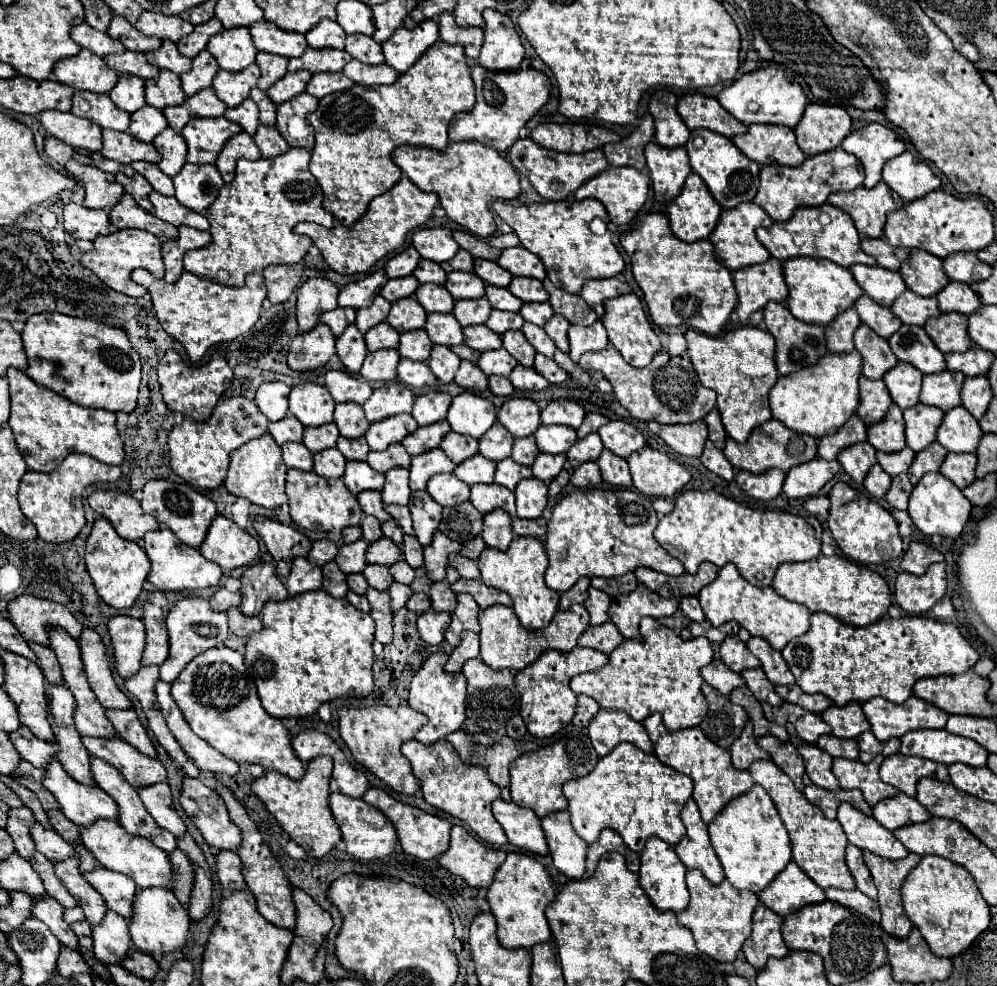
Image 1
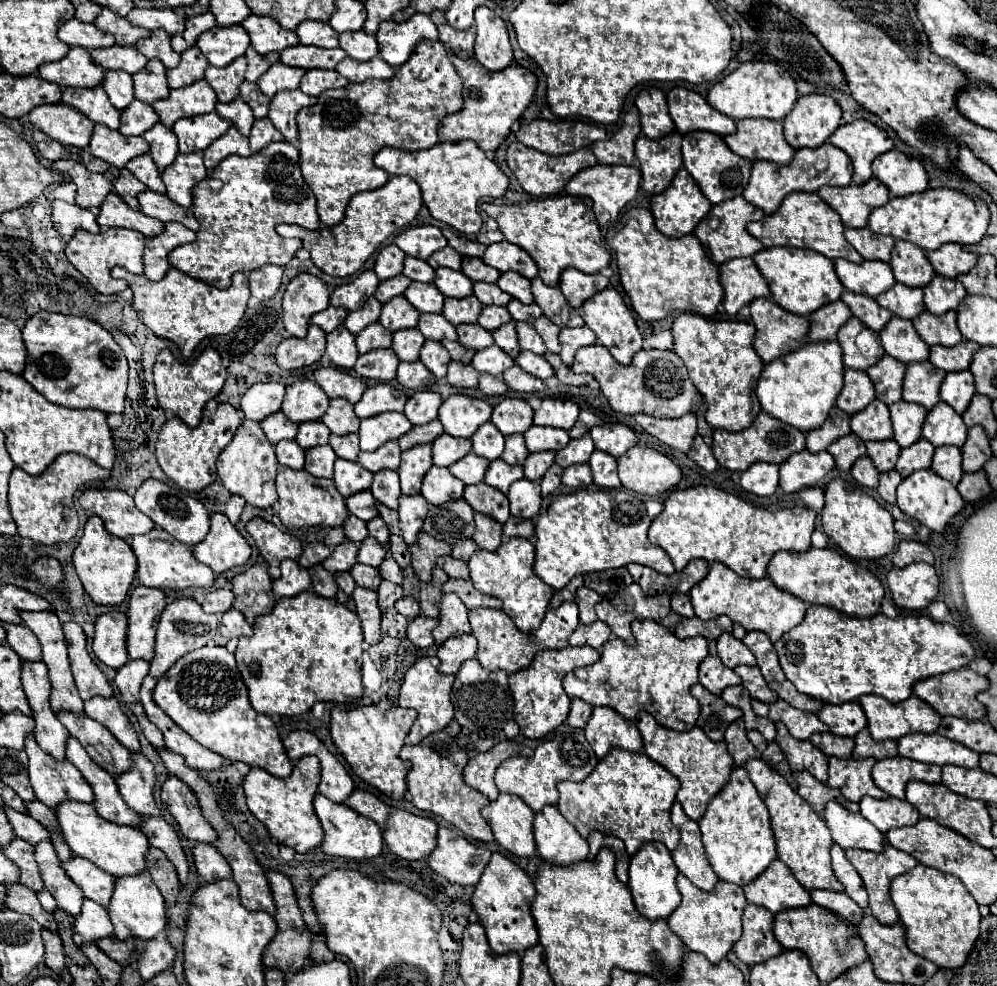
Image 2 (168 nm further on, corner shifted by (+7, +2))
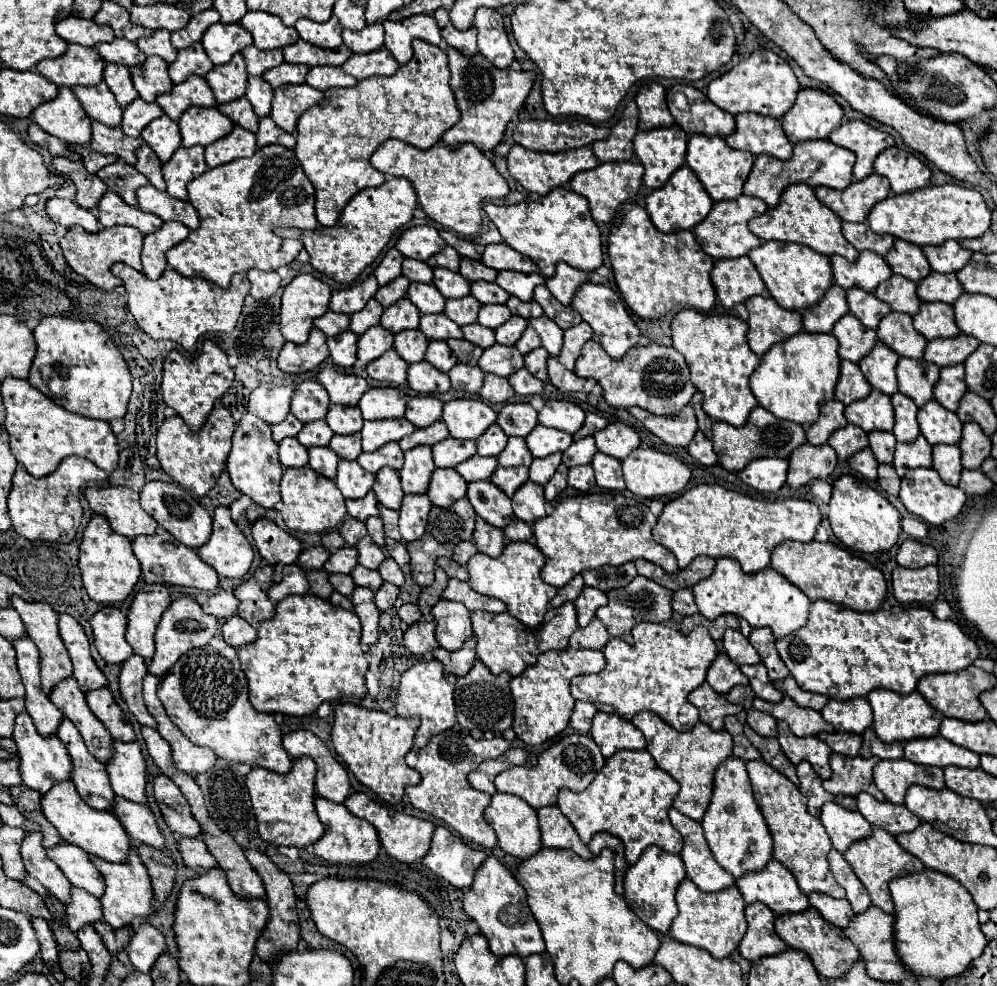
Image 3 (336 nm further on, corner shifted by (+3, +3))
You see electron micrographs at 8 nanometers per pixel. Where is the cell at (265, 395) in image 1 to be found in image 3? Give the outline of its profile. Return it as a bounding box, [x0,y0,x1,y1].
[248,384,294,424]

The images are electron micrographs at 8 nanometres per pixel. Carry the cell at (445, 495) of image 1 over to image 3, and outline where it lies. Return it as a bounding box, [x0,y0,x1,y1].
[426,468,466,508]

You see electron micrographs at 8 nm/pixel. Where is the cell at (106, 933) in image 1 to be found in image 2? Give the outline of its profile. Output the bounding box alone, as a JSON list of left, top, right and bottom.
[72,899,114,945]

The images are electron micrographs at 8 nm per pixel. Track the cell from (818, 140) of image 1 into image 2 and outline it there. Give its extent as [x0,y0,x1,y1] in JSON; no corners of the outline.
[784,93,842,149]

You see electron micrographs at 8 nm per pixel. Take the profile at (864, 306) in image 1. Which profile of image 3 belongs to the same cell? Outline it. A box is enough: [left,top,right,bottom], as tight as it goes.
[846,288,890,330]

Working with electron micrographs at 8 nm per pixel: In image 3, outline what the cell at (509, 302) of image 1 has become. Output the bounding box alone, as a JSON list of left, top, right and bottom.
[472,282,510,304]

